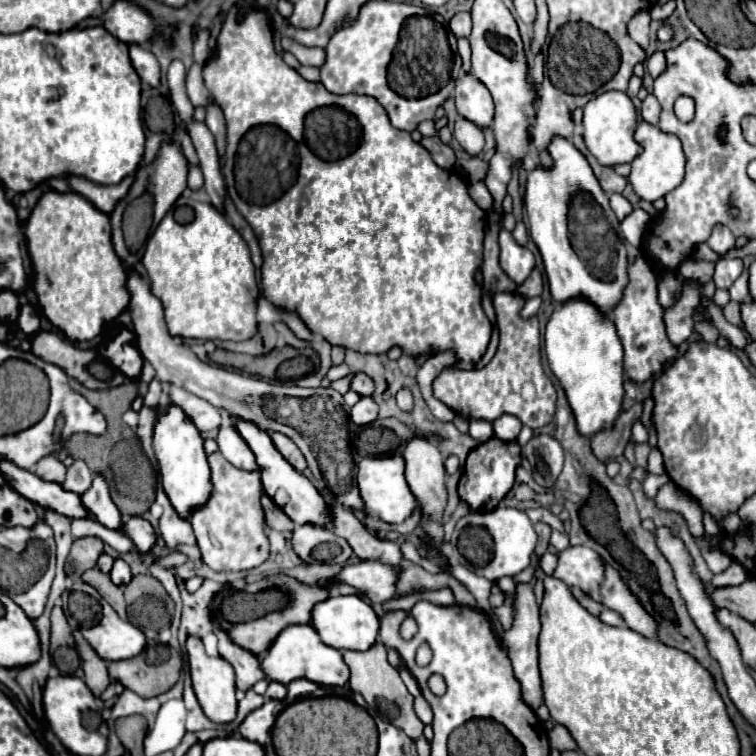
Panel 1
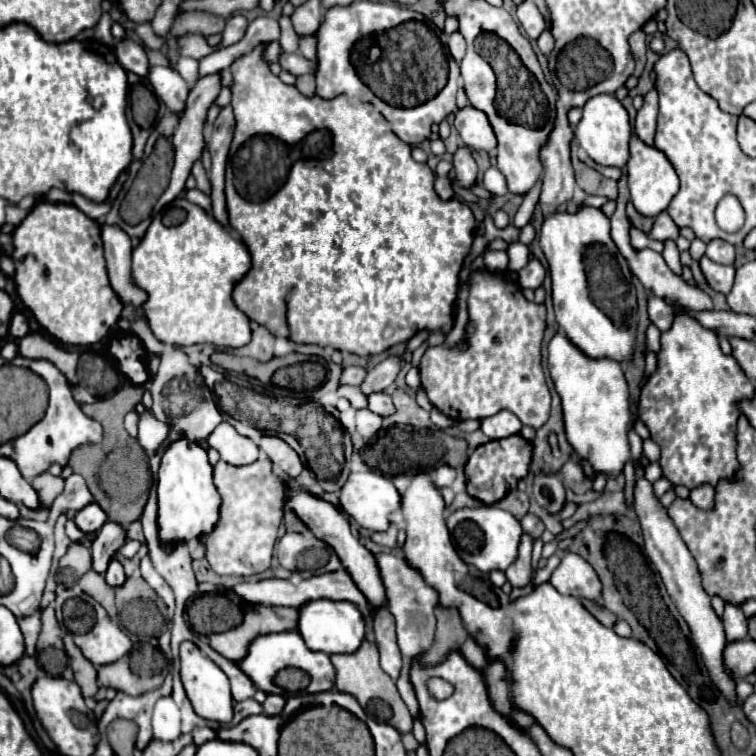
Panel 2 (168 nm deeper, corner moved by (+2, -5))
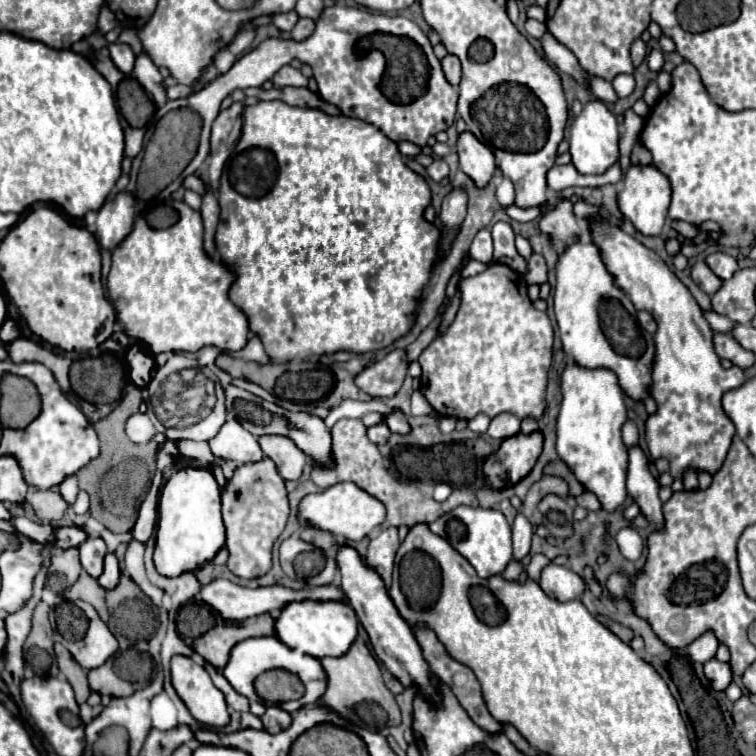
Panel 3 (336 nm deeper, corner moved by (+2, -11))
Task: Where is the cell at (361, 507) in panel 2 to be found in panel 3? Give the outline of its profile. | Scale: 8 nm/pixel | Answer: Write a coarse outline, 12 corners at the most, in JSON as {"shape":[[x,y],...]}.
{"shape":[[353,482],[309,494],[299,516],[345,540],[383,524],[385,504]]}

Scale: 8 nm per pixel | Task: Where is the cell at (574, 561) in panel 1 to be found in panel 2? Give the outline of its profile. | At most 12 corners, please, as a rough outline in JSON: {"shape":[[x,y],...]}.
{"shape":[[573,552],[561,558],[549,582],[557,592],[589,600],[599,578]]}

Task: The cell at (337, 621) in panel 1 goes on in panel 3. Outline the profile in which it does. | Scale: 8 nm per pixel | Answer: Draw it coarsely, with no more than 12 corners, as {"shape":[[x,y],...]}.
{"shape":[[291,602],[277,638],[313,658],[347,654],[357,614],[345,602]]}

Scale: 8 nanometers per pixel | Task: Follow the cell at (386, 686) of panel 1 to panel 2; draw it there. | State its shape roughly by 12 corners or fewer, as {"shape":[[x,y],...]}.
{"shape":[[373,642],[353,654],[333,654],[335,690],[361,706],[381,698],[393,710],[391,726],[413,730],[395,682],[379,666]]}

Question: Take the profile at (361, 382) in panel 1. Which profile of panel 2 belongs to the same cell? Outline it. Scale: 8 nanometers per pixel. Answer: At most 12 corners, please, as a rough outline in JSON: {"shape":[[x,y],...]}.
{"shape":[[369,394],[369,410],[379,416],[395,414],[389,394]]}

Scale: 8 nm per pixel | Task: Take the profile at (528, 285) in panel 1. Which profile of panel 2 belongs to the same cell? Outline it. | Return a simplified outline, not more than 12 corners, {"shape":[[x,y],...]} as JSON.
{"shape":[[531,258],[519,270],[521,288],[535,290],[543,284],[545,268]]}

